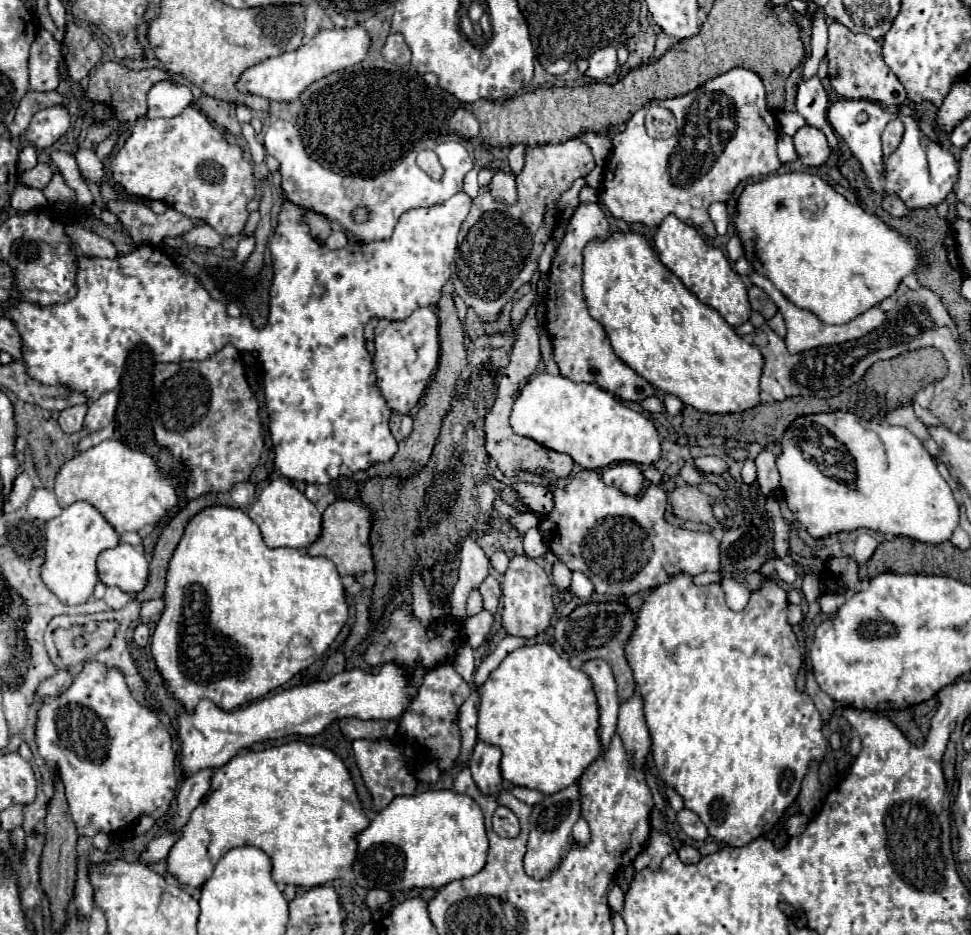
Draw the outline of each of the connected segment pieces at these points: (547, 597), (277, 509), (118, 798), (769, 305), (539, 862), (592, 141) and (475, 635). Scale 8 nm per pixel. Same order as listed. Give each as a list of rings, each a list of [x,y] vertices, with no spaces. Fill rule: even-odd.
[[[514,556],[502,582],[502,628],[510,636],[538,636],[550,626],[554,614],[552,584],[544,568],[528,556]]]
[[[272,480],[258,496],[258,500],[250,506],[250,518],[258,524],[264,542],[270,548],[308,548],[318,540],[322,530],[322,516],[318,508],[288,480]]]
[[[88,662],[64,694],[48,698],[38,712],[36,742],[40,756],[50,768],[58,770],[64,782],[68,812],[78,834],[96,836],[98,832],[120,832],[142,814],[162,820],[174,802],[178,778],[172,736],[154,712],[132,698],[124,676],[116,668],[108,668],[100,662]]]
[[[752,286],[750,290],[748,290],[748,296],[750,296],[750,304],[752,304],[752,310],[756,310],[756,312],[760,312],[766,320],[768,318],[772,318],[776,312],[778,312],[778,308],[774,306],[774,302],[758,288],[758,286]]]
[[[578,782],[574,788],[564,788],[560,792],[554,792],[546,796],[540,804],[534,806],[532,816],[530,816],[530,838],[528,838],[528,850],[524,856],[524,872],[534,878],[542,880],[552,874],[552,870],[566,858],[572,846],[572,826],[573,839],[578,844],[587,844],[590,841],[591,833],[588,823],[580,817],[580,786]],[[576,820],[578,820],[576,822]],[[575,824],[575,825],[574,825]]]
[[[584,134],[584,140],[590,144],[590,148],[594,152],[600,152],[600,164],[604,164],[604,160],[608,158],[610,154],[610,138],[608,136],[602,136],[602,134]]]
[[[482,610],[474,616],[468,616],[464,622],[462,622],[462,630],[466,634],[466,642],[472,646],[472,648],[478,648],[484,638],[490,634],[490,626],[492,626],[492,614]]]

